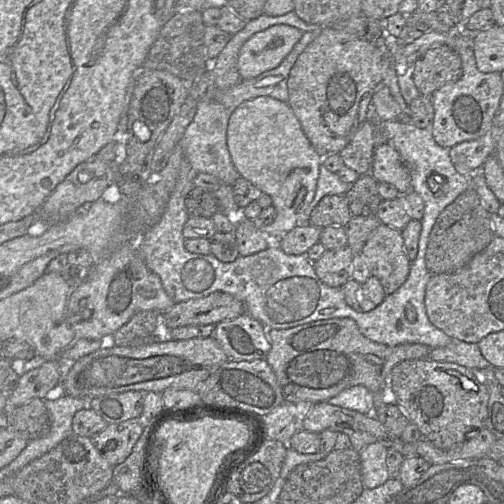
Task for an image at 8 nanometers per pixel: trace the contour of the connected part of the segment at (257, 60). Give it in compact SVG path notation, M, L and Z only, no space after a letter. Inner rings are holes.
M272 25L251 36L238 56L237 68L241 78L255 78L278 67L303 34L289 25Z

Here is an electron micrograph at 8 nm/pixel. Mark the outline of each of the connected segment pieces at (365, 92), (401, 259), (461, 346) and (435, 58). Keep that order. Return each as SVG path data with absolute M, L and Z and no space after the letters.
M330 26L323 27L298 56L288 76L287 103L305 136L321 157L338 154L351 141L360 125L370 118L371 98L375 90L382 85L384 75L384 53L376 44Z
M380 223L368 237L361 254L386 295L396 291L406 281L411 261L401 231Z
M455 338L444 347L433 348L428 359L457 363L470 369L493 367L482 355L478 343L468 343Z
M436 46L421 54L413 64L413 82L421 96L429 96L442 86L459 80L462 61L448 46Z

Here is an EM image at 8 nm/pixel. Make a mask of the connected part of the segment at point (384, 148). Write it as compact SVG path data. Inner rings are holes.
M388 143L375 147L370 175L377 182L393 185L400 195L405 195L411 190L410 173L400 154Z

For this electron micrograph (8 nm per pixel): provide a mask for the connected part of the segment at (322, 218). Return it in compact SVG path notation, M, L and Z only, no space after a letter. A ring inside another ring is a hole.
M327 195L312 210L308 224L318 228L345 227L351 217L345 195Z

